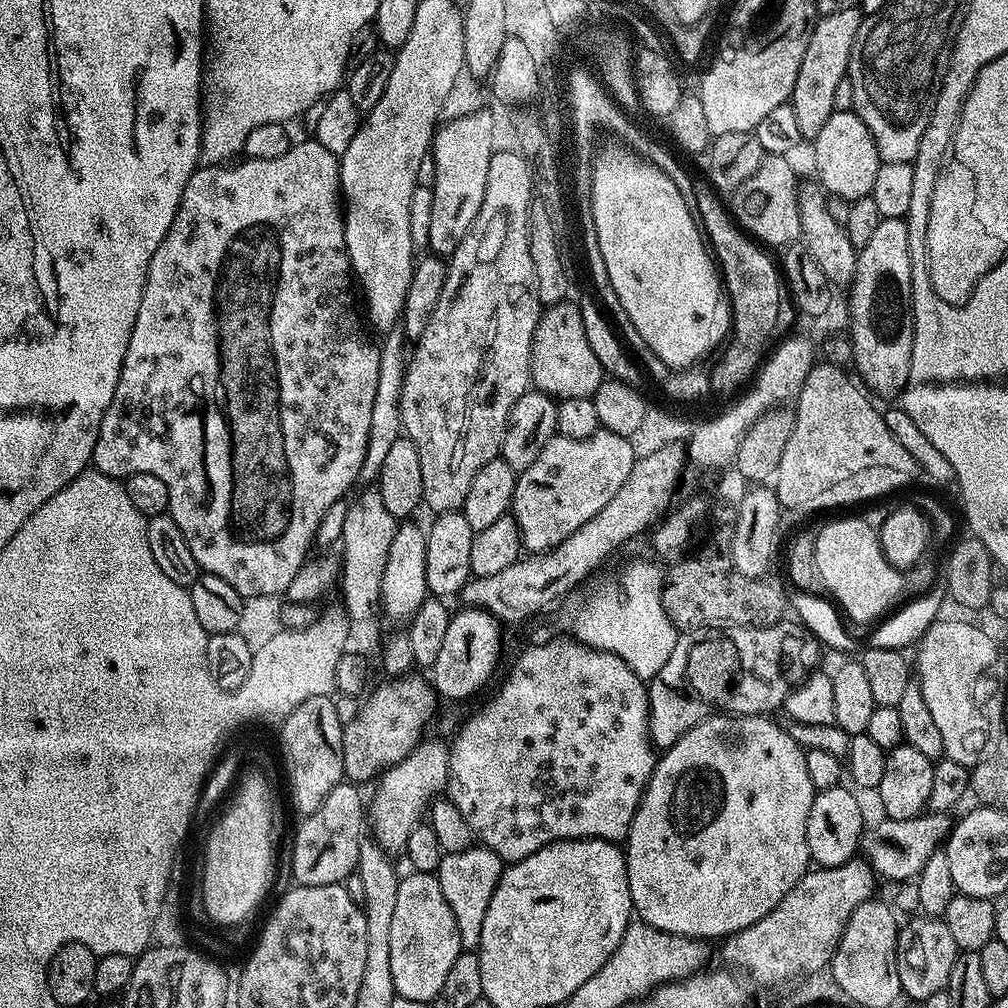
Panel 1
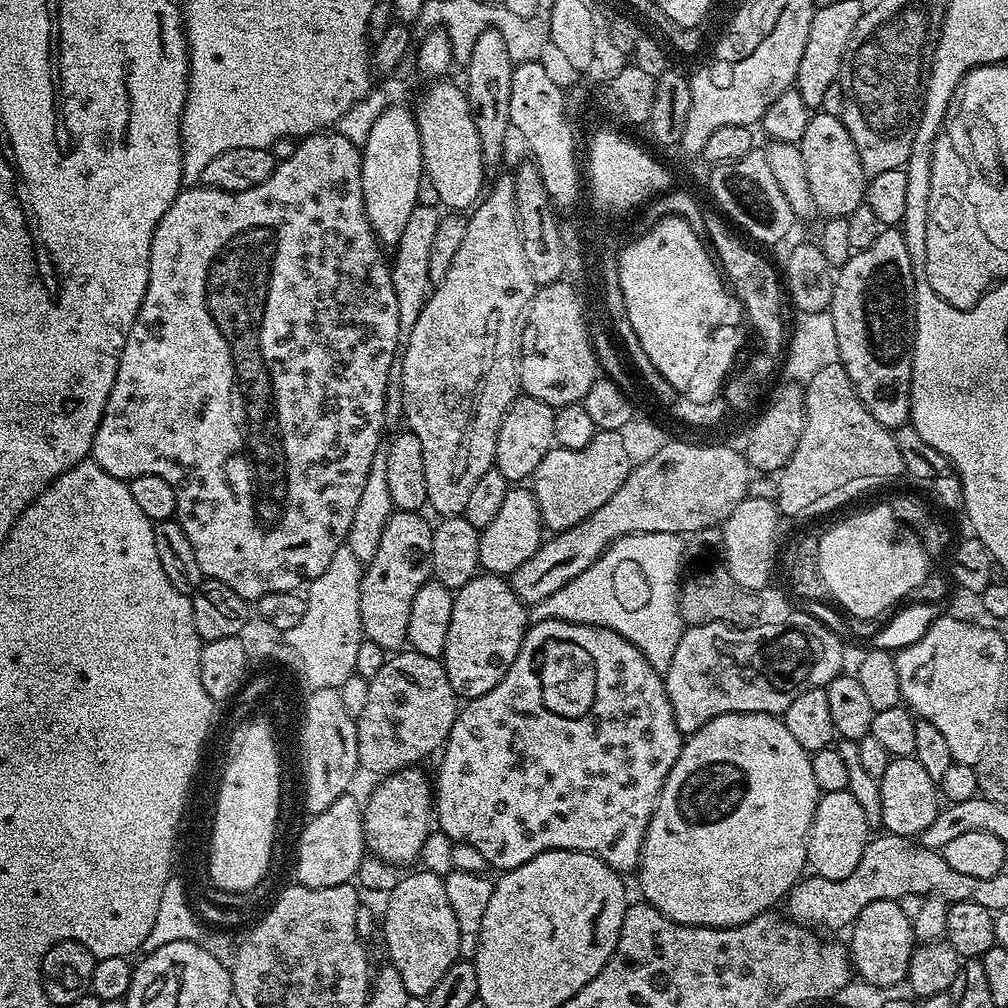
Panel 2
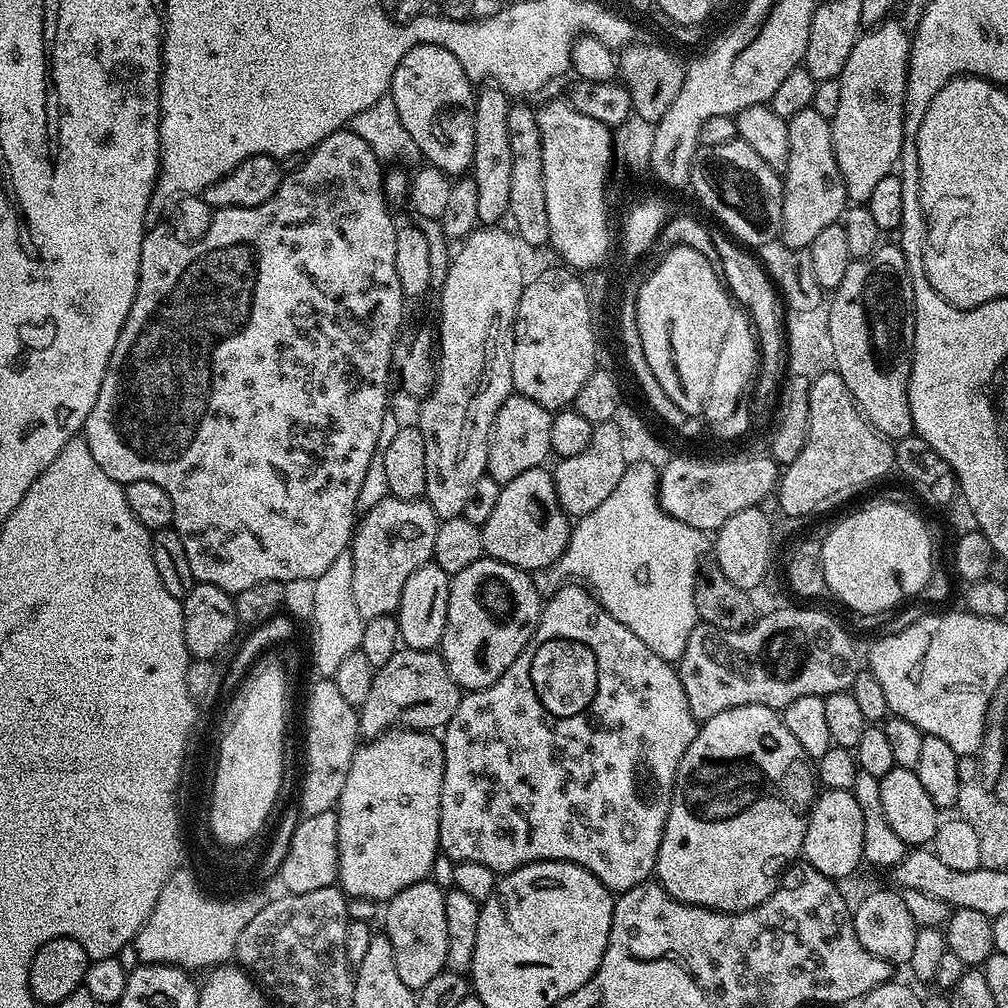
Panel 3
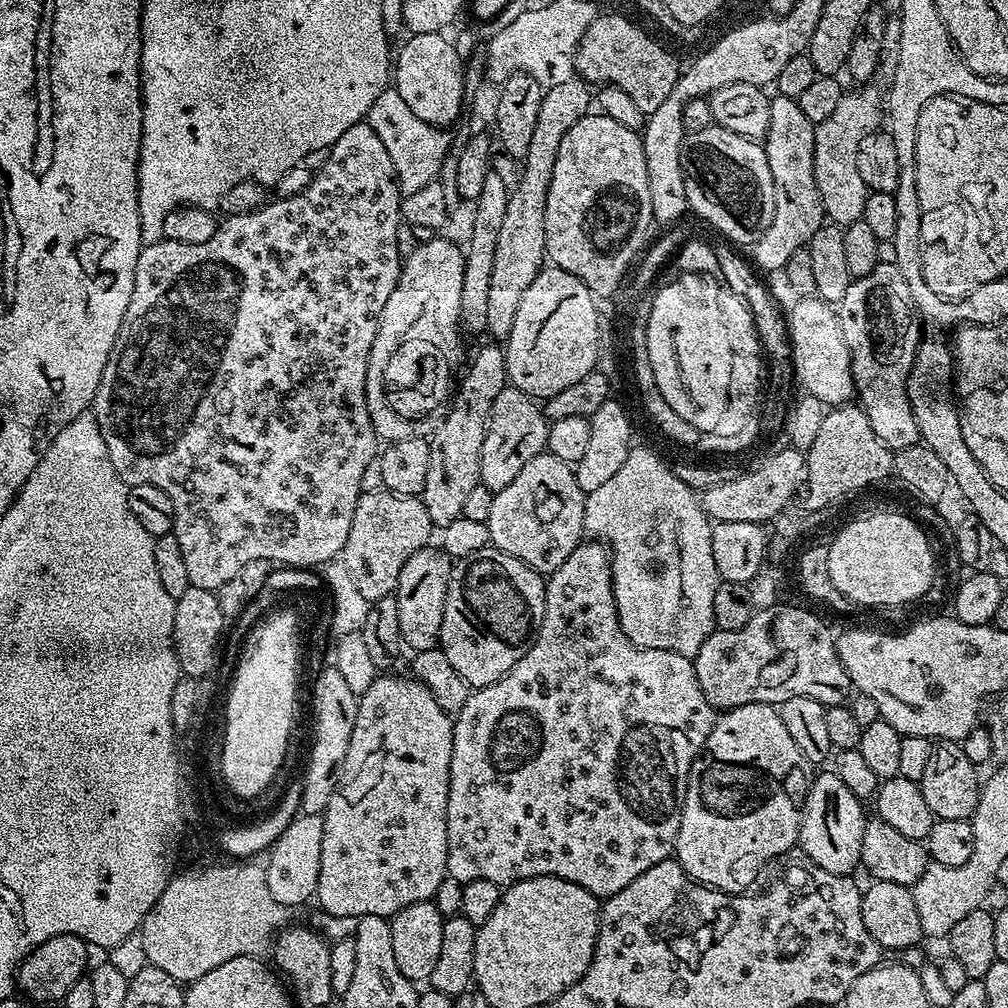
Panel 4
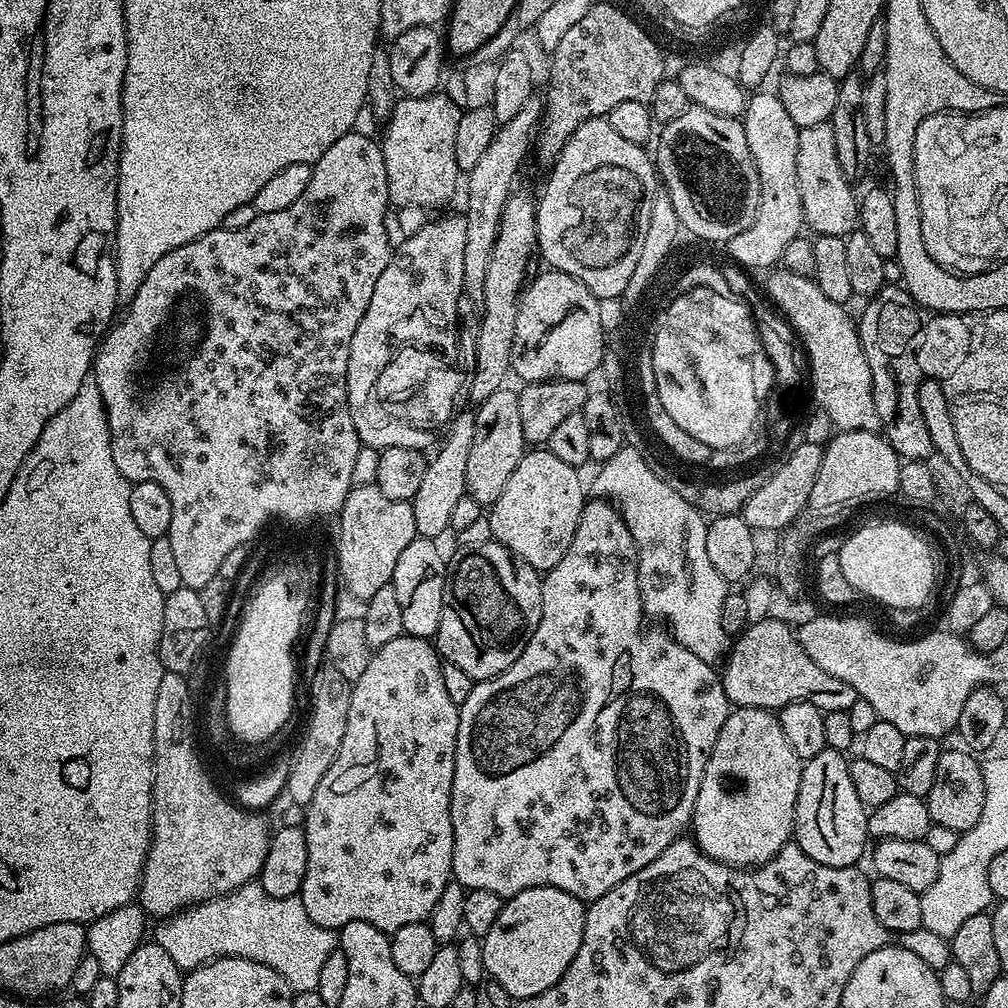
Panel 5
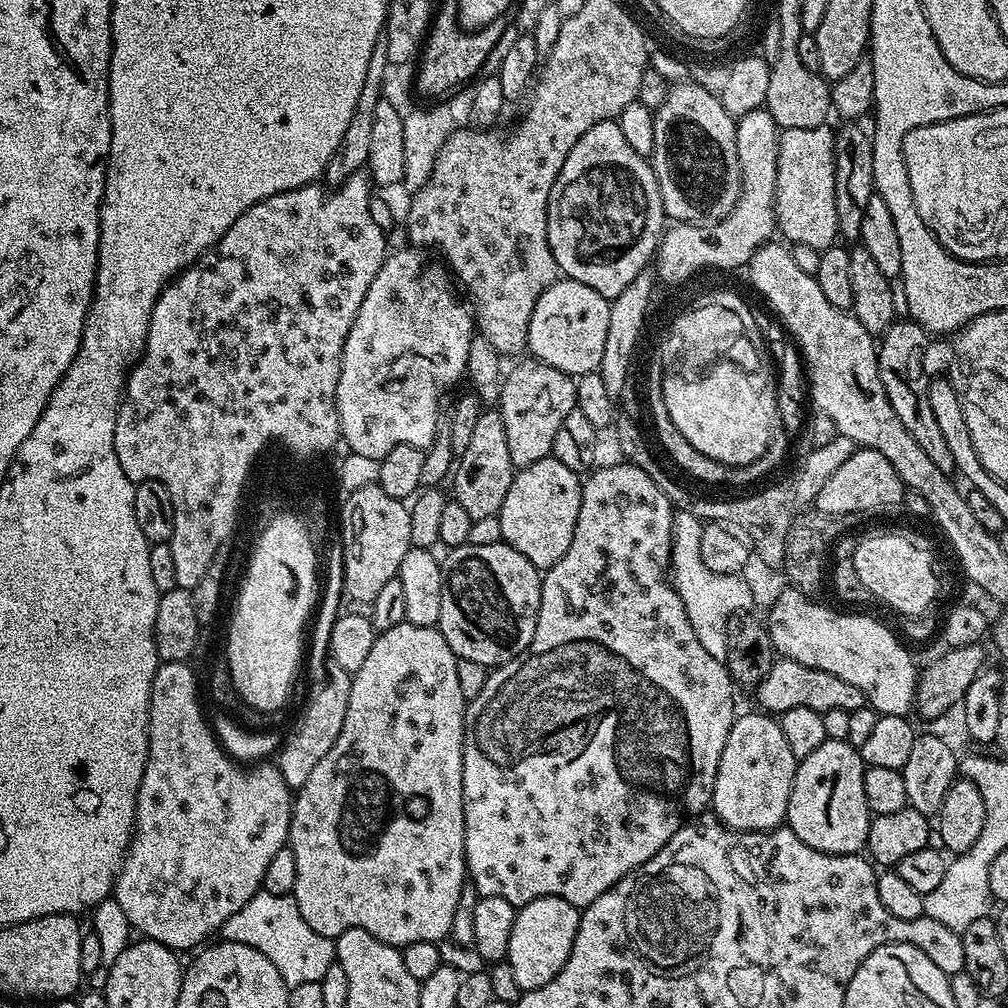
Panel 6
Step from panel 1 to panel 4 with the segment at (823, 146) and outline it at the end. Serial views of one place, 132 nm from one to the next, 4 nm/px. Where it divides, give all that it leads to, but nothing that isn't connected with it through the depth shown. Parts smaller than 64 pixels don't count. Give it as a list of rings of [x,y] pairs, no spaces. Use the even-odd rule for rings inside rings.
[[[779,94],[771,97],[770,130],[766,130],[763,146],[766,162],[770,162],[770,174],[774,174],[776,191],[776,213],[766,230],[751,245],[751,259],[757,269],[779,273],[794,254],[794,250],[805,247],[814,234],[826,222],[818,182],[814,178],[814,134],[816,125],[802,114],[799,99]]]

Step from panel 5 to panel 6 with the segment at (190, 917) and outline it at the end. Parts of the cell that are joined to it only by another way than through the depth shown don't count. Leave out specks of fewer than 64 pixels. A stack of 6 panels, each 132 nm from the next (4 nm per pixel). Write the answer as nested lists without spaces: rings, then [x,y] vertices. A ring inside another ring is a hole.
[[[263,890],[256,892],[254,898],[250,898],[250,902],[246,902],[246,906],[238,910],[238,914],[234,914],[234,918],[225,922],[222,936],[230,942],[242,942],[242,946],[254,946],[254,950],[263,954],[275,966],[278,974],[282,974],[282,982],[286,982],[289,988],[302,986],[302,982],[320,982],[326,970],[330,970],[330,966],[336,963],[336,945],[333,937],[318,934],[307,924],[293,895],[270,894]]]

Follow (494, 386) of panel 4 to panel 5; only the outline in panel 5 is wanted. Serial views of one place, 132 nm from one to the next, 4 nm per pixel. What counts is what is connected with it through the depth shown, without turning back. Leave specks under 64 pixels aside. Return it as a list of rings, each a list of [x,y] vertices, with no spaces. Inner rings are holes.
[[[471,411],[464,412],[455,417],[452,423],[447,425],[446,433],[448,437],[444,440],[444,445],[440,449],[435,449],[436,457],[433,455],[426,466],[426,475],[422,478],[418,486],[418,494],[414,494],[411,506],[414,510],[414,526],[417,537],[420,538],[440,538],[443,532],[450,529],[450,517],[452,517],[454,506],[458,503],[458,498],[466,495],[466,461],[470,458],[470,446],[474,446],[474,434],[476,433],[476,417]]]

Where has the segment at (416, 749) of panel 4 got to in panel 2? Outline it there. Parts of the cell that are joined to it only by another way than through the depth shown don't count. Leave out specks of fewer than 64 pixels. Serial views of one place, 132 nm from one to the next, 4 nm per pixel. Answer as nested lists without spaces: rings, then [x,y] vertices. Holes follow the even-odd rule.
[[[416,766],[401,768],[379,781],[380,785],[373,790],[362,804],[362,817],[364,819],[364,847],[373,857],[387,864],[403,866],[402,864],[415,865],[420,859],[420,850],[423,842],[430,833],[430,821],[434,816],[434,788],[426,777],[420,773]]]

